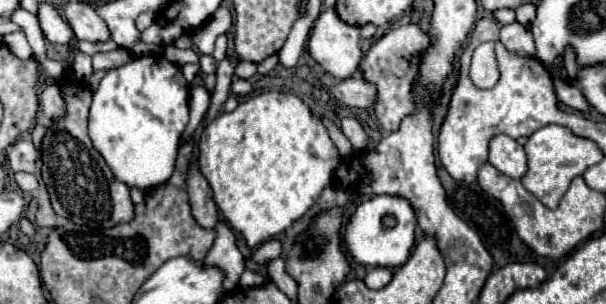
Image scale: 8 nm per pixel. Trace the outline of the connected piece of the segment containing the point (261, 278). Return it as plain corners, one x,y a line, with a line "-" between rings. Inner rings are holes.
246,269
246,271
242,273
242,277
240,277
240,285
242,285
242,287
258,287
258,285
262,285
264,281
270,281
270,277
268,277
266,273
250,271
250,269

